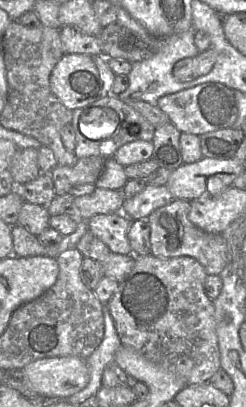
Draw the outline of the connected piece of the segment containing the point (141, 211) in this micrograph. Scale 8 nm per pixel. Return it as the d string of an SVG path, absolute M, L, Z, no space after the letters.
M146 185L132 198L124 199L122 213L130 220L147 219L155 209L167 205L173 200L166 185Z

